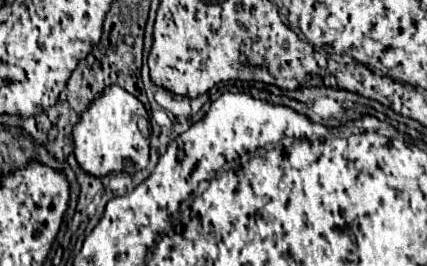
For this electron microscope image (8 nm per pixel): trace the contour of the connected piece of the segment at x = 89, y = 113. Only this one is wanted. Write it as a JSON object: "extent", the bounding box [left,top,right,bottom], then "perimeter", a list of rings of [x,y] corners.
{"extent":[74,86,148,178],"perimeter":[[[120,86],[106,88],[104,96],[92,102],[74,128],[74,156],[80,168],[96,178],[112,172],[134,174],[144,170],[148,164],[148,140],[138,130],[138,118],[142,114],[146,114],[146,110],[136,96],[128,94]]]}

